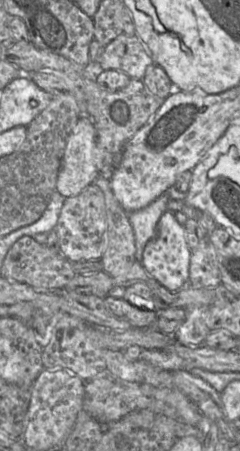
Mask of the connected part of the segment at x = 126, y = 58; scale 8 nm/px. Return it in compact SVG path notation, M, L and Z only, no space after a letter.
M122 33L104 47L98 64L103 70L118 70L143 80L147 68L155 63L136 35Z

